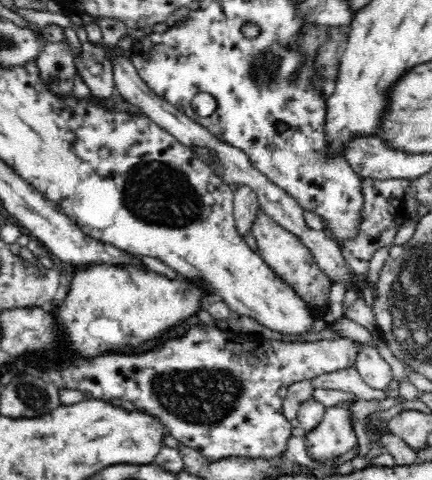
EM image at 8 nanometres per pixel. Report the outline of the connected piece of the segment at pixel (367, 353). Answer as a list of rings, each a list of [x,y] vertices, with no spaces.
[[[361,344],[360,356],[356,360],[356,370],[370,387],[376,390],[391,389],[396,385],[392,368],[382,359],[378,349]]]

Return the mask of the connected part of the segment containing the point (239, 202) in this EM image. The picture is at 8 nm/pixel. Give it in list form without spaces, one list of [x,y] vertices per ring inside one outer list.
[[[239,185],[233,198],[233,217],[237,231],[242,237],[252,230],[255,218],[261,209],[255,192],[246,185]]]

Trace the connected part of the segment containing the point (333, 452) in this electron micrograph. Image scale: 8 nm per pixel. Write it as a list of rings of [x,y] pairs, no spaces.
[[[350,407],[345,408],[328,408],[324,413],[323,419],[312,430],[299,431],[303,439],[305,451],[310,460],[318,463],[327,461],[335,462],[338,456],[352,450],[356,446],[356,440],[361,439],[355,431],[352,431],[350,425]]]

